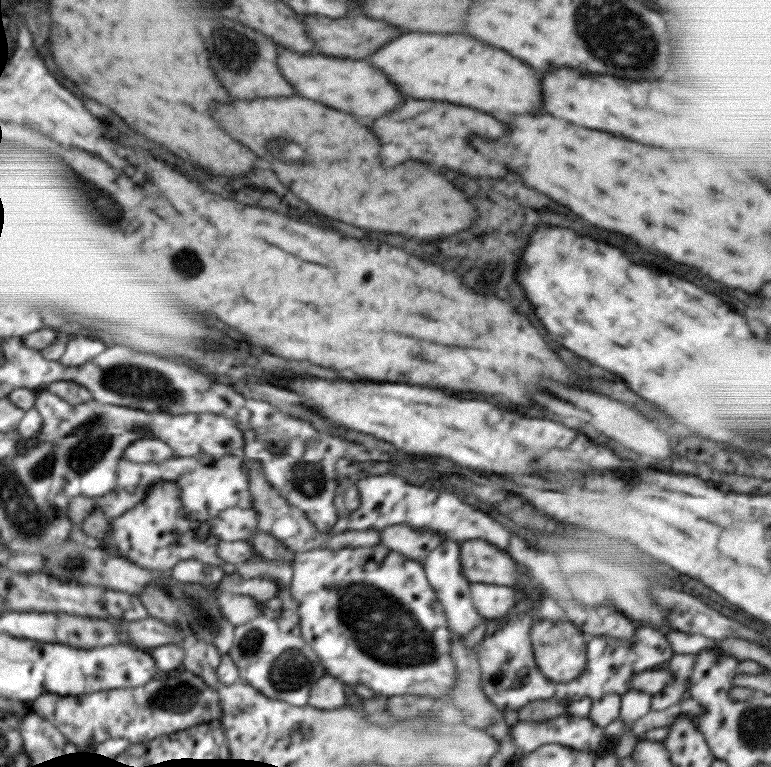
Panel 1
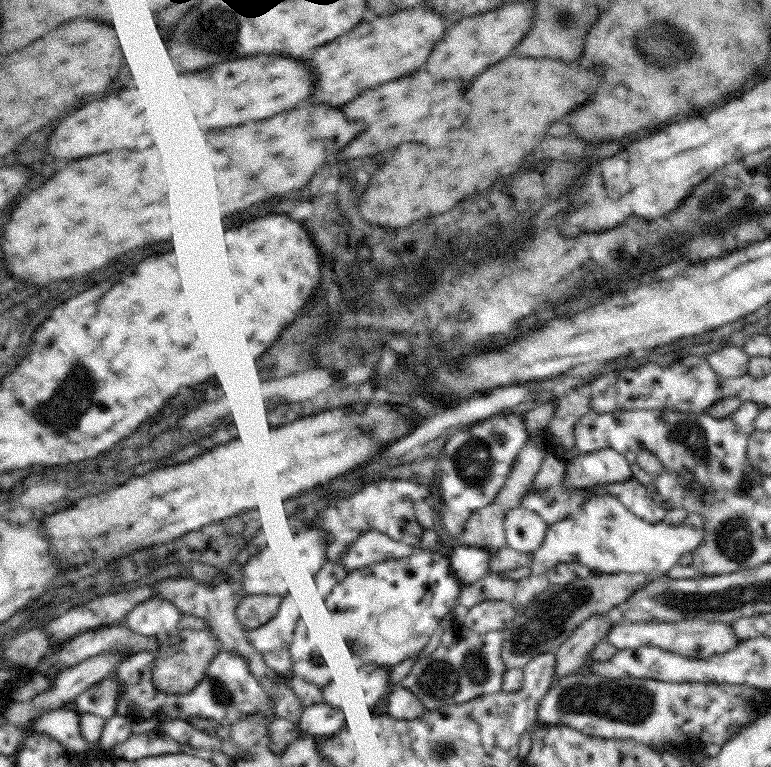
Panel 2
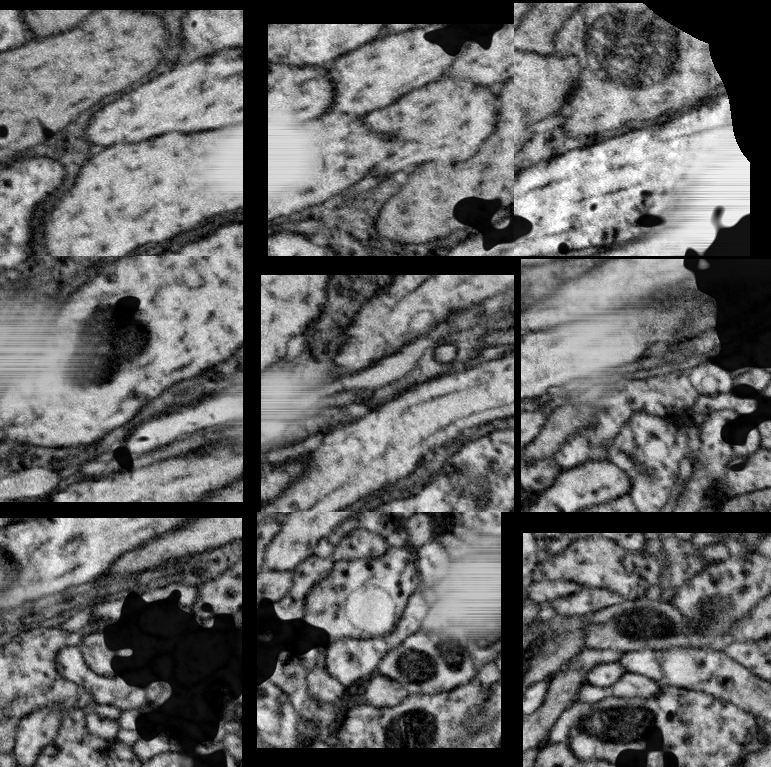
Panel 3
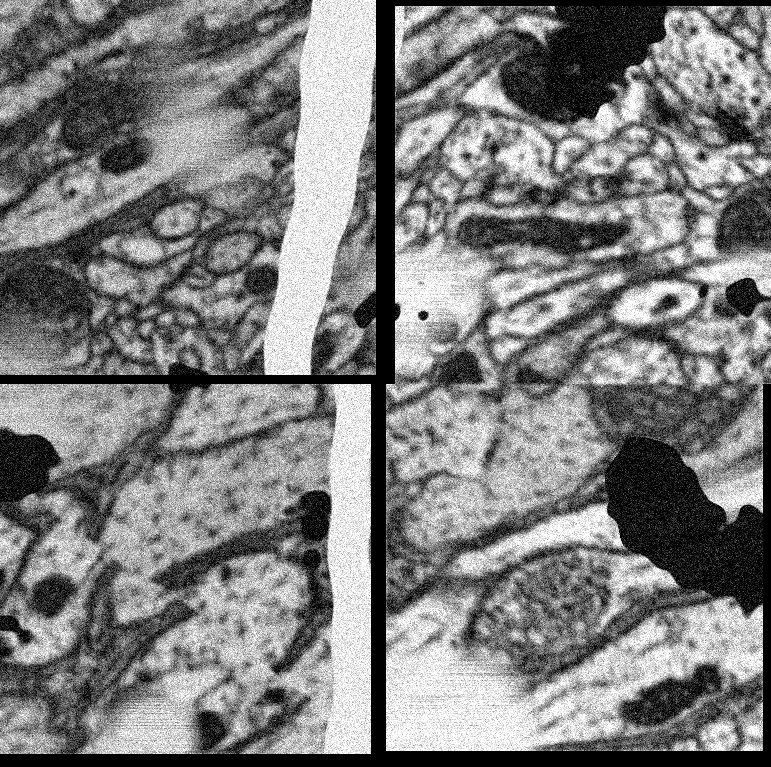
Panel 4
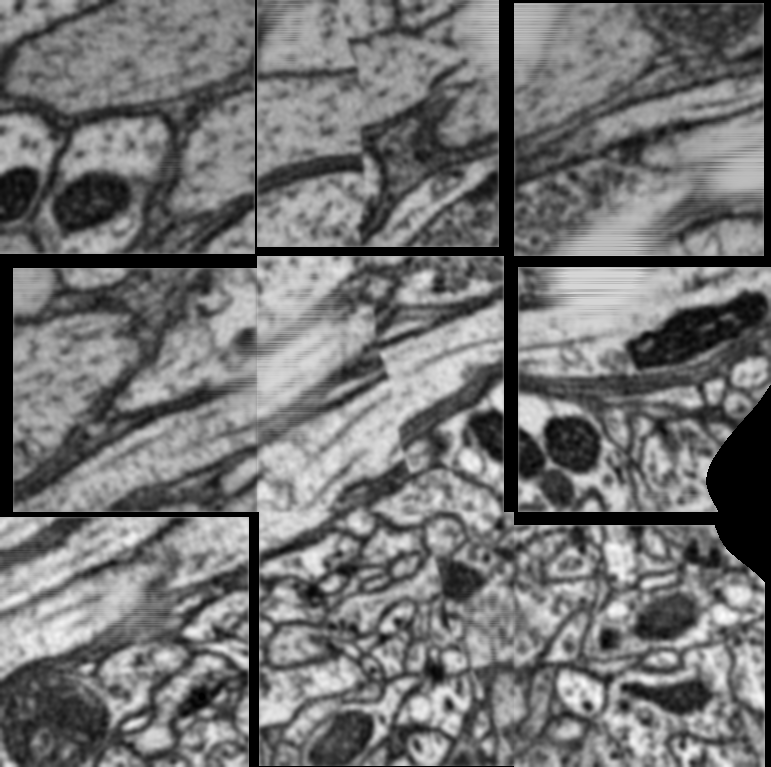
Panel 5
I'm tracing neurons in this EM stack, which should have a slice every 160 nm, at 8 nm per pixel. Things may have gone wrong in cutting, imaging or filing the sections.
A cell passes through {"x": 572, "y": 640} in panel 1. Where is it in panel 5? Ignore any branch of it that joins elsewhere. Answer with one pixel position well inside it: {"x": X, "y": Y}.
{"x": 295, "y": 643}

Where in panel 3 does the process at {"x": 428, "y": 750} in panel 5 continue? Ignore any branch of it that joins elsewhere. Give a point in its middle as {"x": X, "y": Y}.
{"x": 382, "y": 692}

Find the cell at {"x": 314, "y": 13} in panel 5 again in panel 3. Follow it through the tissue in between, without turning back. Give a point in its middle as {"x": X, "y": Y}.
{"x": 230, "y": 86}

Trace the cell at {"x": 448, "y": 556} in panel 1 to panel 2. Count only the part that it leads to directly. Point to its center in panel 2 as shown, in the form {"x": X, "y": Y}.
{"x": 276, "y": 635}

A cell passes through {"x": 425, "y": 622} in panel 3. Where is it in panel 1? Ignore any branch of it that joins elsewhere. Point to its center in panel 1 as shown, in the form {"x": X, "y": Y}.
{"x": 241, "y": 610}

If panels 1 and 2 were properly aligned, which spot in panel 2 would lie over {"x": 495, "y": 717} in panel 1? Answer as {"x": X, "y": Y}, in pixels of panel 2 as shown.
{"x": 238, "y": 722}

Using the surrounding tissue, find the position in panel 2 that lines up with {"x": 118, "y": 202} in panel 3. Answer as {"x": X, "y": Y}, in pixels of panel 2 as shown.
{"x": 112, "y": 200}

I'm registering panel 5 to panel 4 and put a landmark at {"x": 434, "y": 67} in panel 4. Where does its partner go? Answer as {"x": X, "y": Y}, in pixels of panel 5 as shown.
{"x": 372, "y": 455}

